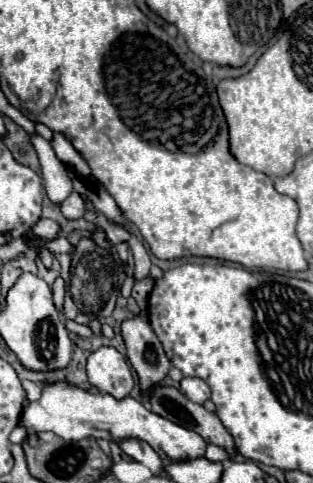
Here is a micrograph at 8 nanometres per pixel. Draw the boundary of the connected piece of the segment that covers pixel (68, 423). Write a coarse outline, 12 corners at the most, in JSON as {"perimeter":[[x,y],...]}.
{"perimeter":[[44,386],[20,424],[64,440],[138,438],[168,460],[204,456],[200,434],[132,396]]}

